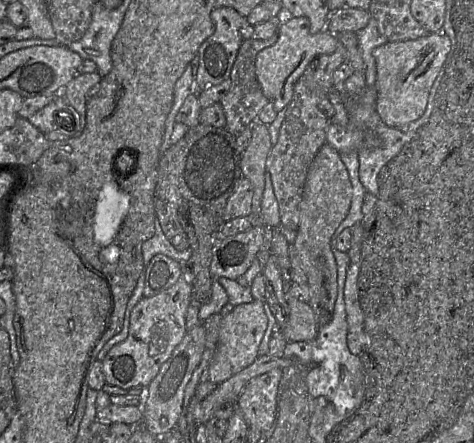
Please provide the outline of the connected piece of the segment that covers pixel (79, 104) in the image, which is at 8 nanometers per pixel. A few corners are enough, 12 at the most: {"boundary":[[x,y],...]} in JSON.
{"boundary":[[77,73],[62,90],[86,125],[87,100],[99,86],[99,73]]}

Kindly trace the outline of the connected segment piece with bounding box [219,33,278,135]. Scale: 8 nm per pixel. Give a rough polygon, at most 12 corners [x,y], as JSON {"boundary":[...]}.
{"boundary":[[244,39],[219,102],[225,128],[237,135],[269,103],[255,60],[269,39]]}

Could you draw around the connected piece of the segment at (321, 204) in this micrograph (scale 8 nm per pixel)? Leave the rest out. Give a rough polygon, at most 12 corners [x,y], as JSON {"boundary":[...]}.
{"boundary":[[325,143],[307,172],[291,237],[320,325],[333,317],[338,274],[332,236],[352,184]]}

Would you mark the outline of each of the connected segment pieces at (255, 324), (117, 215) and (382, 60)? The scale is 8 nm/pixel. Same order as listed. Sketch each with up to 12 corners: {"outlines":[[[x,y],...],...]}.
{"outlines":[[[264,303],[224,312],[209,381],[250,366],[268,326]],[[115,183],[102,187],[94,235],[103,251],[113,242],[129,207]],[[431,33],[373,50],[389,127],[425,112],[450,51]]]}

